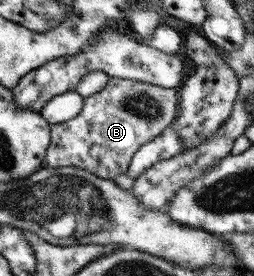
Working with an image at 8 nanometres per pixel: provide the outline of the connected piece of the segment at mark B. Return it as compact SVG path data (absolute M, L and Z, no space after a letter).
M108 78L102 90L83 97L81 111L74 118L50 125L49 145L45 150L43 166L86 169L98 178L111 181L125 174L132 155L175 120L178 114L178 92L178 88Z

